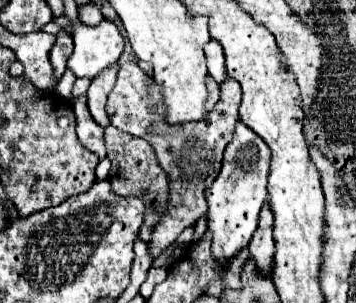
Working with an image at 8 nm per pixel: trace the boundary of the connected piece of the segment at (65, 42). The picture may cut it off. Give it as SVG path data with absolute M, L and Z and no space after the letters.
M58 33L54 49L50 51L50 63L54 67L54 79L56 81L66 71L66 61L70 55L72 55L72 37L68 37L66 33Z

